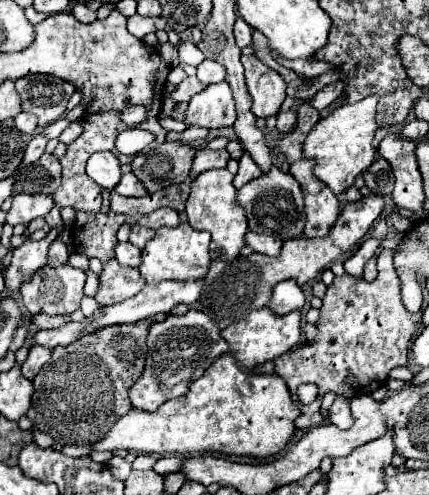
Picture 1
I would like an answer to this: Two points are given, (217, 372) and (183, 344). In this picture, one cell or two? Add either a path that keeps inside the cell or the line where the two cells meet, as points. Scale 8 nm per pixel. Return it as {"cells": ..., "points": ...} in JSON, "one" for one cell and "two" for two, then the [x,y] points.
{"cells":"two","points":[[166,401],[185,395],[190,385],[196,379],[202,377],[206,369],[216,360],[216,357],[229,352]]}

